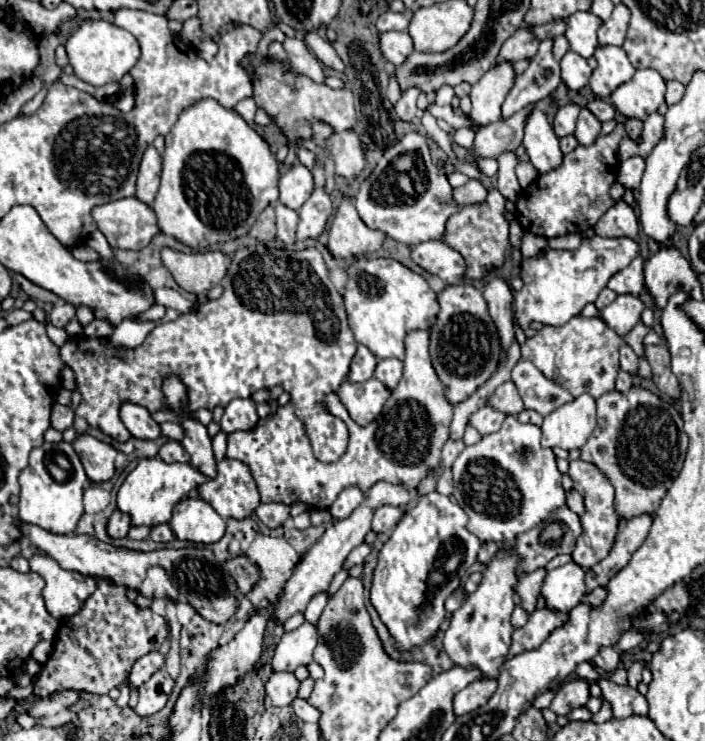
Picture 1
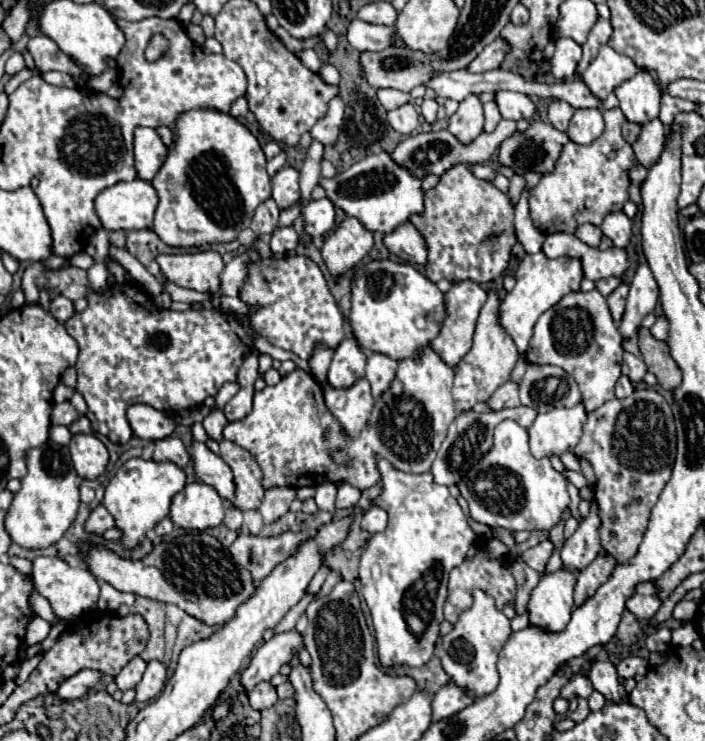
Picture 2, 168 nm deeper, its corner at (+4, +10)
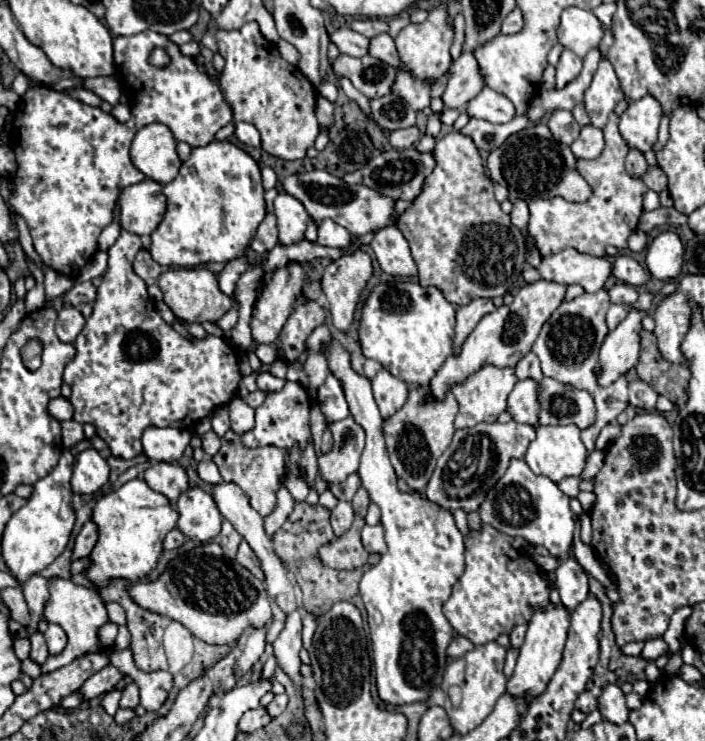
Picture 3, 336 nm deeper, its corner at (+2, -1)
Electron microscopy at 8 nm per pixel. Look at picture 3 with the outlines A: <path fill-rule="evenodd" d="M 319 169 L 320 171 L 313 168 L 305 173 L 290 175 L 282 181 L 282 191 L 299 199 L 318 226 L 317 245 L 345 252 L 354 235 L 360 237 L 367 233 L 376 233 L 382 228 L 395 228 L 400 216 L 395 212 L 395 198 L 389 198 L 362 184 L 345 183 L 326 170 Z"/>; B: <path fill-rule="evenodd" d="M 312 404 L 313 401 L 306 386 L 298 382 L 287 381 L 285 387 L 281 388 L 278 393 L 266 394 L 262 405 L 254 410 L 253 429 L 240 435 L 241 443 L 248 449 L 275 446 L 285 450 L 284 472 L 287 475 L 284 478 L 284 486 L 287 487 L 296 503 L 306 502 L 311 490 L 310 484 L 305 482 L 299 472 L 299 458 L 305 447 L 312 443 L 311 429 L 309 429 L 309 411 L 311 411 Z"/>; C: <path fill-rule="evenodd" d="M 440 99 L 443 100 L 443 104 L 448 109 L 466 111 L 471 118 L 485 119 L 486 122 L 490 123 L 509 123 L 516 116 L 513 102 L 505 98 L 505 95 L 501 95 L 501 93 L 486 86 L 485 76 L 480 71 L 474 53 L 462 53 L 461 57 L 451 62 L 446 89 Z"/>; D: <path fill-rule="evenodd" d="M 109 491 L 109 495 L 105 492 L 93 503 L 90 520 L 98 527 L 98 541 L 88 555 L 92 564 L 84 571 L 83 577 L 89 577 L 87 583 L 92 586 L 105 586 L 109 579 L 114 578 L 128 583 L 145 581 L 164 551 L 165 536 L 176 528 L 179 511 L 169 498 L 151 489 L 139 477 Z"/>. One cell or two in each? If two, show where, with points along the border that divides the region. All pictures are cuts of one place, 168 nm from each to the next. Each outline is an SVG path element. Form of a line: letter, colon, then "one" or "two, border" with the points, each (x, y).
A: two, border (318, 226), (325, 218), (331, 218), (352, 235)
B: two, border (301, 452), (296, 446), (291, 450), (287, 475)
C: two, border (486, 86), (468, 101), (465, 106), (466, 110)
D: one

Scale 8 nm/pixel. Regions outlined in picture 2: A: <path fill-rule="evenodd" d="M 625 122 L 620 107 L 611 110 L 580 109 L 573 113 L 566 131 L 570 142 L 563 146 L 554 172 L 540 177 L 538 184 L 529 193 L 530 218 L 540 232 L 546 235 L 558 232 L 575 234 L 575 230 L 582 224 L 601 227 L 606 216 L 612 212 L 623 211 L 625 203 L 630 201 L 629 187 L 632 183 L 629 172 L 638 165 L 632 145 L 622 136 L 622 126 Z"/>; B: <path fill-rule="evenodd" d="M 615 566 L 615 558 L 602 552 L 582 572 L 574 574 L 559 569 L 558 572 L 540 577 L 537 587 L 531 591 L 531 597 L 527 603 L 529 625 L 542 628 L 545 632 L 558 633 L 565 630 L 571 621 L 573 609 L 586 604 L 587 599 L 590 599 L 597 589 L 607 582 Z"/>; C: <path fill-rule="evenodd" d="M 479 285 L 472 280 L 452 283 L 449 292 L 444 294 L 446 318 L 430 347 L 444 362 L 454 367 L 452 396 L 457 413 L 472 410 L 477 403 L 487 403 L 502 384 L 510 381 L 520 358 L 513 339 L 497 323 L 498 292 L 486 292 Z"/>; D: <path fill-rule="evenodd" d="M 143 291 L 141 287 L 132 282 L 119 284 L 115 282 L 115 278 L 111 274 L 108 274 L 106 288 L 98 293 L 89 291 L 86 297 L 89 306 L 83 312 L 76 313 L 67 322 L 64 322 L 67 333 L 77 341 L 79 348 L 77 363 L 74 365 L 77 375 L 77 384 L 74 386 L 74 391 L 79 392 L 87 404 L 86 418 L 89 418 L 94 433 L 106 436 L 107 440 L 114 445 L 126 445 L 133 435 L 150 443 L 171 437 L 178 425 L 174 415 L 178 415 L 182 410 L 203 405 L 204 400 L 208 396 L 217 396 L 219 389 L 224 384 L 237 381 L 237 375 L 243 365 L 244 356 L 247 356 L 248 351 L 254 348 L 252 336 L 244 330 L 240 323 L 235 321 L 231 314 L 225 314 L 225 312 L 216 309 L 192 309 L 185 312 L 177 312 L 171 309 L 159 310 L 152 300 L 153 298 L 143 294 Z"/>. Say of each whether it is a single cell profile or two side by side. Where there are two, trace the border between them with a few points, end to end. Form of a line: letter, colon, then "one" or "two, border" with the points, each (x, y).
A: two, border (602, 109), (602, 132), (591, 143), (574, 144), (570, 141)
B: two, border (575, 574), (573, 587), (574, 607)
C: two, border (488, 292), (476, 319), (471, 346), (454, 367)
D: two, border (173, 415), (160, 411), (146, 403), (134, 403), (126, 410), (128, 423), (133, 434)

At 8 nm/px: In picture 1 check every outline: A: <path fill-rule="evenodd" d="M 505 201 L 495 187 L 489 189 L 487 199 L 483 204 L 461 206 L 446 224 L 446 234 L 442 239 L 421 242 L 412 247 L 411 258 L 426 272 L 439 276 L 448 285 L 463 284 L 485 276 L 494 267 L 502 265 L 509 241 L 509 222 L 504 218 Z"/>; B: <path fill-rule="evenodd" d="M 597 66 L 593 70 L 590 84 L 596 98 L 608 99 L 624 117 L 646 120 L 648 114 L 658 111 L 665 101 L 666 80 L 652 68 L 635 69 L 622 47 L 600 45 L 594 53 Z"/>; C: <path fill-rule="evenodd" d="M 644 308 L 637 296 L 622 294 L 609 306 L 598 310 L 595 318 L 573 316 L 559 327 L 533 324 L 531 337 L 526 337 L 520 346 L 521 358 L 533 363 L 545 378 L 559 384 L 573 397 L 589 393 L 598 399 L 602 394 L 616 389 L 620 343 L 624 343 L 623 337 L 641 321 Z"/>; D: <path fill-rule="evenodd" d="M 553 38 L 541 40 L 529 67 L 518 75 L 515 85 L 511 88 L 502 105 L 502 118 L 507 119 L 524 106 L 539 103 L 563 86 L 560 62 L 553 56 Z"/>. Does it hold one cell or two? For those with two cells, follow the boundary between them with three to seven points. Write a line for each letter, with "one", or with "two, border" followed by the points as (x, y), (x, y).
A: two, border (442, 239), (462, 256), (466, 264), (464, 278), (467, 281)
B: two, border (636, 69), (622, 83), (608, 98)
C: two, border (597, 317), (610, 327), (622, 337)
D: one

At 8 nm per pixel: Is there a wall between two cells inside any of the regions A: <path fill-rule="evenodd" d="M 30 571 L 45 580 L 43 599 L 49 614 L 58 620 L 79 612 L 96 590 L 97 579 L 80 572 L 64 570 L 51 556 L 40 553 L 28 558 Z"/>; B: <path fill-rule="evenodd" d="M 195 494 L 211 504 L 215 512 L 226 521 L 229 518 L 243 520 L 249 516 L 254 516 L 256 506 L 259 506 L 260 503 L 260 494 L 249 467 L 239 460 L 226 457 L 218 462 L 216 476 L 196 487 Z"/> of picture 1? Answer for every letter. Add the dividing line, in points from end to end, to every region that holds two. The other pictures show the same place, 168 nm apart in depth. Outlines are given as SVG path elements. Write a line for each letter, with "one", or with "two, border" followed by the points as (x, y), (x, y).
A: one
B: one

